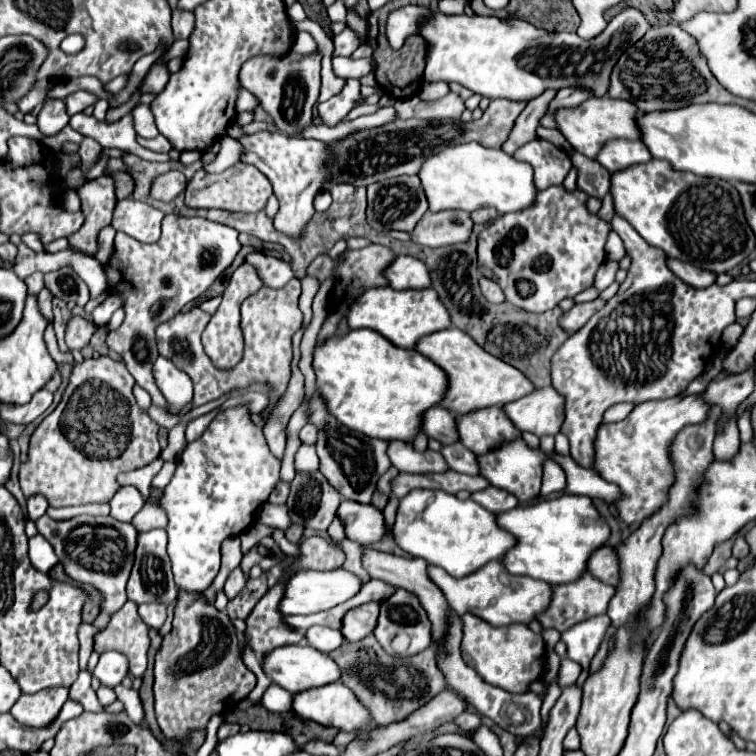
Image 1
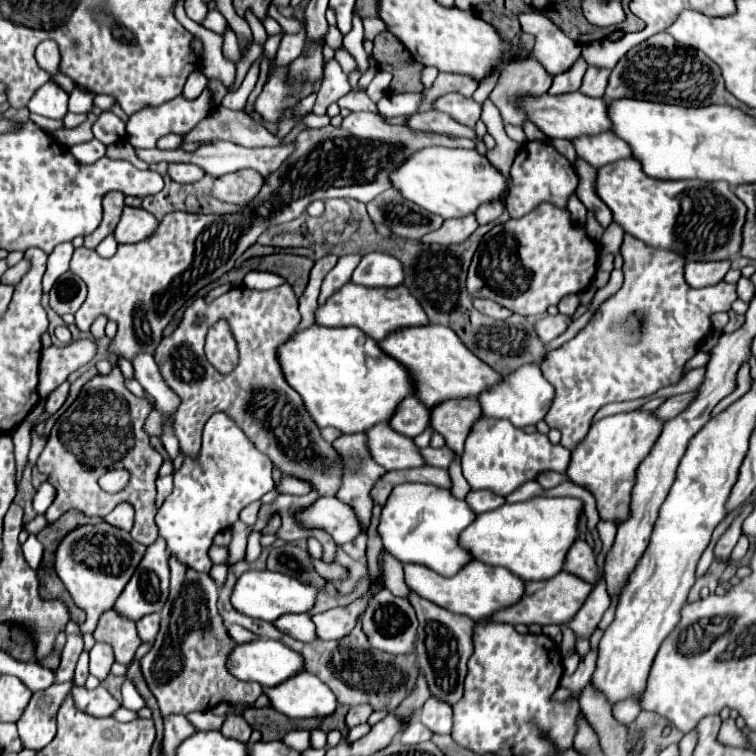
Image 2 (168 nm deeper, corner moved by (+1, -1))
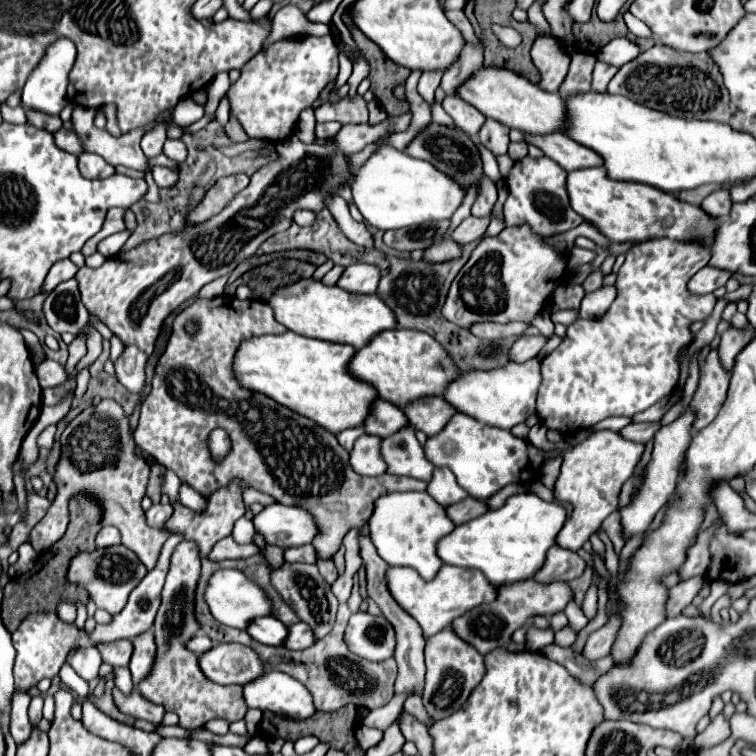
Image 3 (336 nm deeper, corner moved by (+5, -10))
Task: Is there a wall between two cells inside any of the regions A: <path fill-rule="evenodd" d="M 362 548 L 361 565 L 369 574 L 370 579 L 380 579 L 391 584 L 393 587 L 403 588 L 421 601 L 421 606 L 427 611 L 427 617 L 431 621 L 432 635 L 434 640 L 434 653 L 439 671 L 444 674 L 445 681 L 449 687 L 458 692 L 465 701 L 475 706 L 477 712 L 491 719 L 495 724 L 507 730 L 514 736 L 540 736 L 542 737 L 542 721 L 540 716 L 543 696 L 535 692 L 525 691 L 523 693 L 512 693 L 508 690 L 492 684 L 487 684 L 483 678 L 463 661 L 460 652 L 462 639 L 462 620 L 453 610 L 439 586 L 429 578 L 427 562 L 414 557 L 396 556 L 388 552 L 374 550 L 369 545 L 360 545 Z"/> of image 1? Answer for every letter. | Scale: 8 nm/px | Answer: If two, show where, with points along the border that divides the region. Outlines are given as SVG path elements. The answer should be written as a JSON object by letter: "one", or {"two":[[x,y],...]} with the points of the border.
{"A":{"two":[[450,607],[446,611],[445,633],[434,643]]}}

